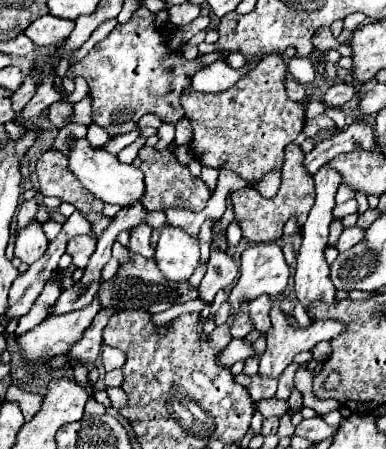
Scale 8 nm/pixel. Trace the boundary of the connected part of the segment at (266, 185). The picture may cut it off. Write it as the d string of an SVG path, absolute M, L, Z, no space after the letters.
M282 166L276 168L276 170L270 170L270 174L264 180L254 182L254 188L260 192L260 196L274 198L278 188L280 188L280 182L282 182Z

